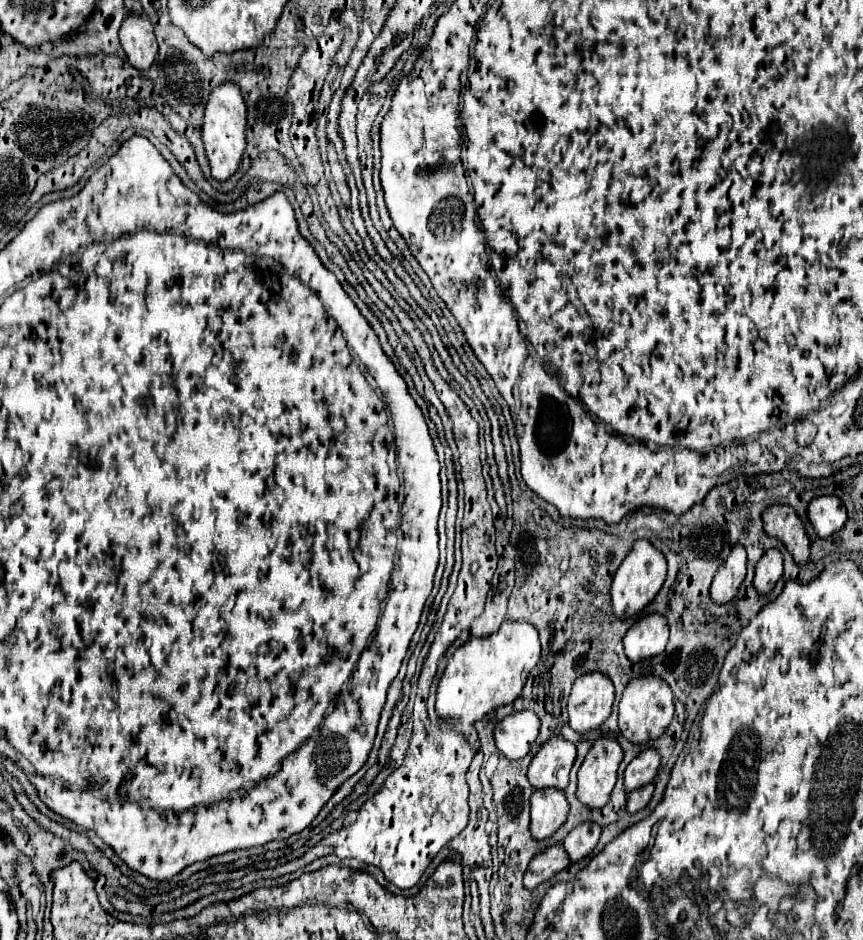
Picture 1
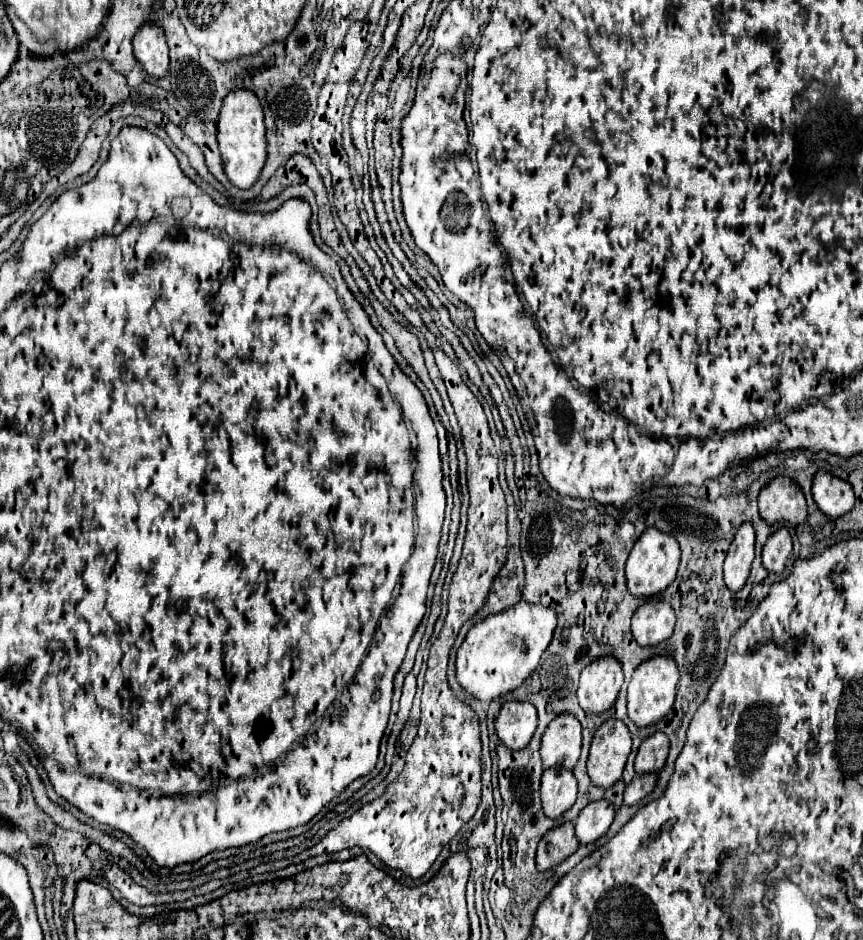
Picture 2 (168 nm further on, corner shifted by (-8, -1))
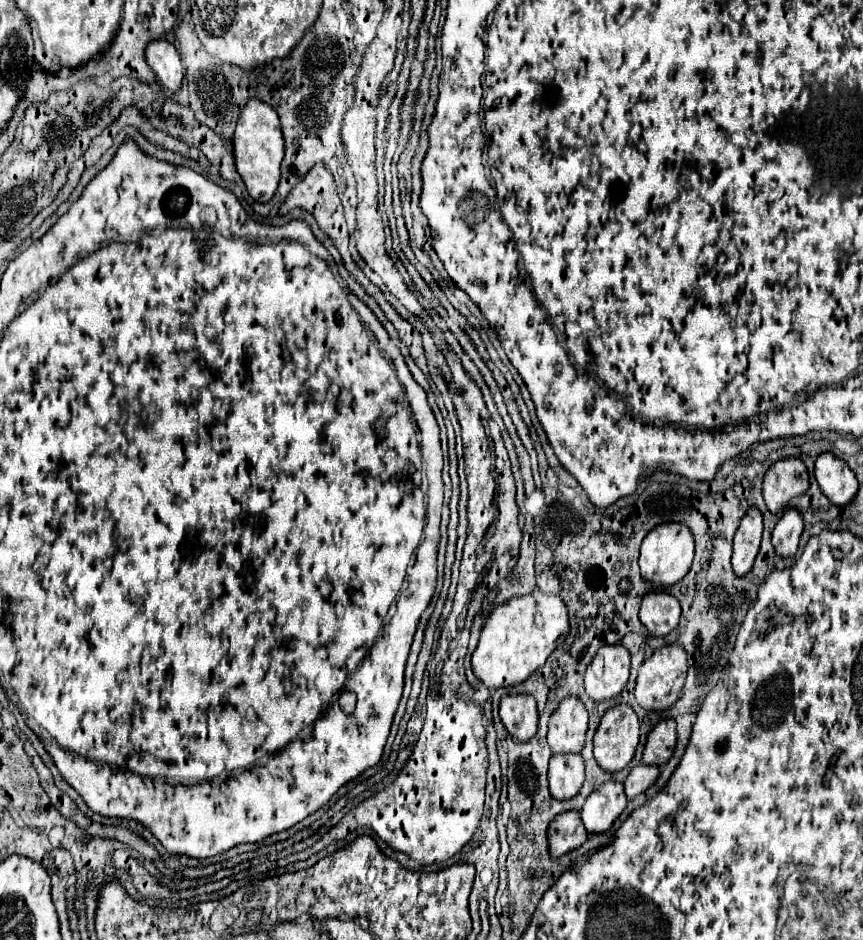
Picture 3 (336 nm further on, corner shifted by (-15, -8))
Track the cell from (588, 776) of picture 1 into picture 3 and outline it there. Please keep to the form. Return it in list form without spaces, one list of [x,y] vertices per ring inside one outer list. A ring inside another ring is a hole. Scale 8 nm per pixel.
[[[626,703],[604,713],[594,735],[594,757],[604,771],[616,773],[632,761],[638,745],[638,727],[638,717]]]

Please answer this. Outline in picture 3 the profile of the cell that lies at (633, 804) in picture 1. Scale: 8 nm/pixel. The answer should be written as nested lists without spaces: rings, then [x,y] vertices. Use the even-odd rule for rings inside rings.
[[[638,765],[638,767],[634,767],[630,771],[630,775],[628,775],[628,779],[624,781],[628,801],[632,801],[640,793],[644,793],[648,787],[652,787],[654,781],[658,779],[658,775],[660,775],[660,771],[654,765]]]

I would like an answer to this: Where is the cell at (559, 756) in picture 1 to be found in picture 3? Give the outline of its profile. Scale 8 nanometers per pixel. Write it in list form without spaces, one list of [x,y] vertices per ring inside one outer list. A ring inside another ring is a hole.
[[[568,697],[560,703],[560,707],[552,713],[548,725],[548,745],[552,753],[580,753],[584,747],[584,737],[588,729],[588,711],[586,707]]]

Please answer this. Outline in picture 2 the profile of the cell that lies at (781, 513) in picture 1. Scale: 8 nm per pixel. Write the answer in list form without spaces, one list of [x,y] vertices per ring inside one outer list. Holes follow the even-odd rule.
[[[777,476],[769,480],[759,492],[759,514],[767,524],[787,522],[801,524],[807,518],[805,496],[799,484],[787,476]]]

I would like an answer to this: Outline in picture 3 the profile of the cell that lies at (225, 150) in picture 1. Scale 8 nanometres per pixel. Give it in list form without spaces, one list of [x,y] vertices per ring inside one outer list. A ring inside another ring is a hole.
[[[248,99],[248,103],[244,105],[244,109],[238,117],[232,147],[234,147],[236,171],[242,177],[248,193],[252,195],[254,201],[268,203],[278,187],[280,163],[284,157],[284,139],[282,139],[280,121],[278,121],[276,111],[260,99]]]

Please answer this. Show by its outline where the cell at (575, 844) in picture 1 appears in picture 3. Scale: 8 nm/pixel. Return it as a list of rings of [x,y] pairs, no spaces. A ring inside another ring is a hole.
[[[608,781],[596,791],[592,791],[580,813],[586,831],[592,835],[606,833],[612,827],[612,823],[622,815],[626,803],[628,801],[622,783]]]

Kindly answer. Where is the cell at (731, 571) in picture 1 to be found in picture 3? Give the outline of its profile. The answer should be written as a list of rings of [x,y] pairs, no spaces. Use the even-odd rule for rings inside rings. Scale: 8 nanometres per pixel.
[[[750,509],[736,535],[734,535],[734,553],[732,553],[732,571],[736,577],[746,577],[754,565],[754,559],[760,549],[762,537],[762,515],[758,509]]]

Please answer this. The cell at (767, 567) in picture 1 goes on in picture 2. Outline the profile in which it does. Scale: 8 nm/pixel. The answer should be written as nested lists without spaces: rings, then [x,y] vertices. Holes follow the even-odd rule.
[[[787,526],[777,528],[773,532],[773,536],[769,536],[763,546],[763,566],[769,572],[783,572],[791,550],[793,550],[791,534],[789,534]]]

